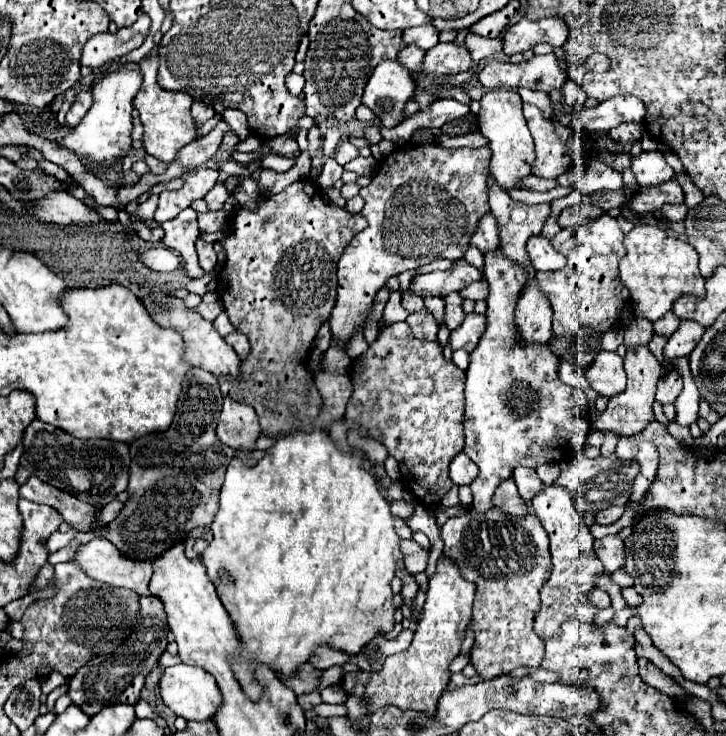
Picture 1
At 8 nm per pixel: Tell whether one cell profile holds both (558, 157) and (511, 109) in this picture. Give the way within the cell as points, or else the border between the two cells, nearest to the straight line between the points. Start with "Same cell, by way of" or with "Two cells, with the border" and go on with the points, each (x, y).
Two cells, with the border (522, 103), (522, 111), (525, 120), (527, 121), (527, 126), (529, 127), (531, 134), (533, 135), (535, 143), (536, 158), (530, 169), (531, 175)

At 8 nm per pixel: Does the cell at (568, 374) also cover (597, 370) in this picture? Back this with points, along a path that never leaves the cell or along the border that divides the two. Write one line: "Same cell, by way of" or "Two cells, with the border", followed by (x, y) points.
Two cells, with the border (579, 370), (582, 371), (583, 376), (589, 382), (589, 386), (599, 395)

